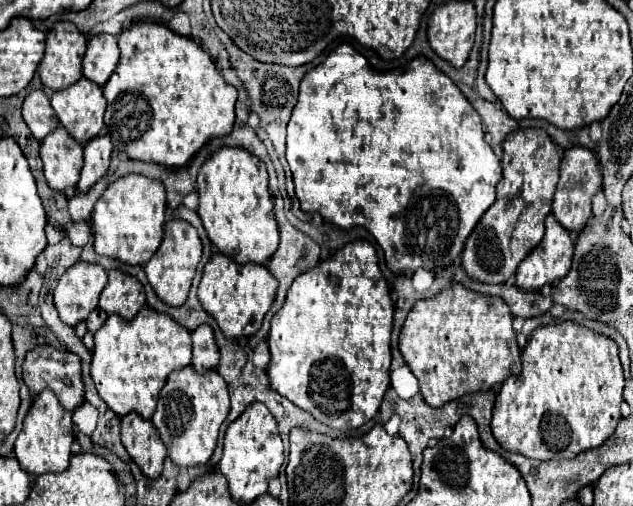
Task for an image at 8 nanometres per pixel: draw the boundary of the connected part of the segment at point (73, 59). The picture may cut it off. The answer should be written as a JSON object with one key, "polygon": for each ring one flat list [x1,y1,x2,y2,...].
{"polygon":[[57,21,47,33,45,55,39,63,39,77,45,87,59,91,83,77,81,61,85,55,87,39,69,21]]}

